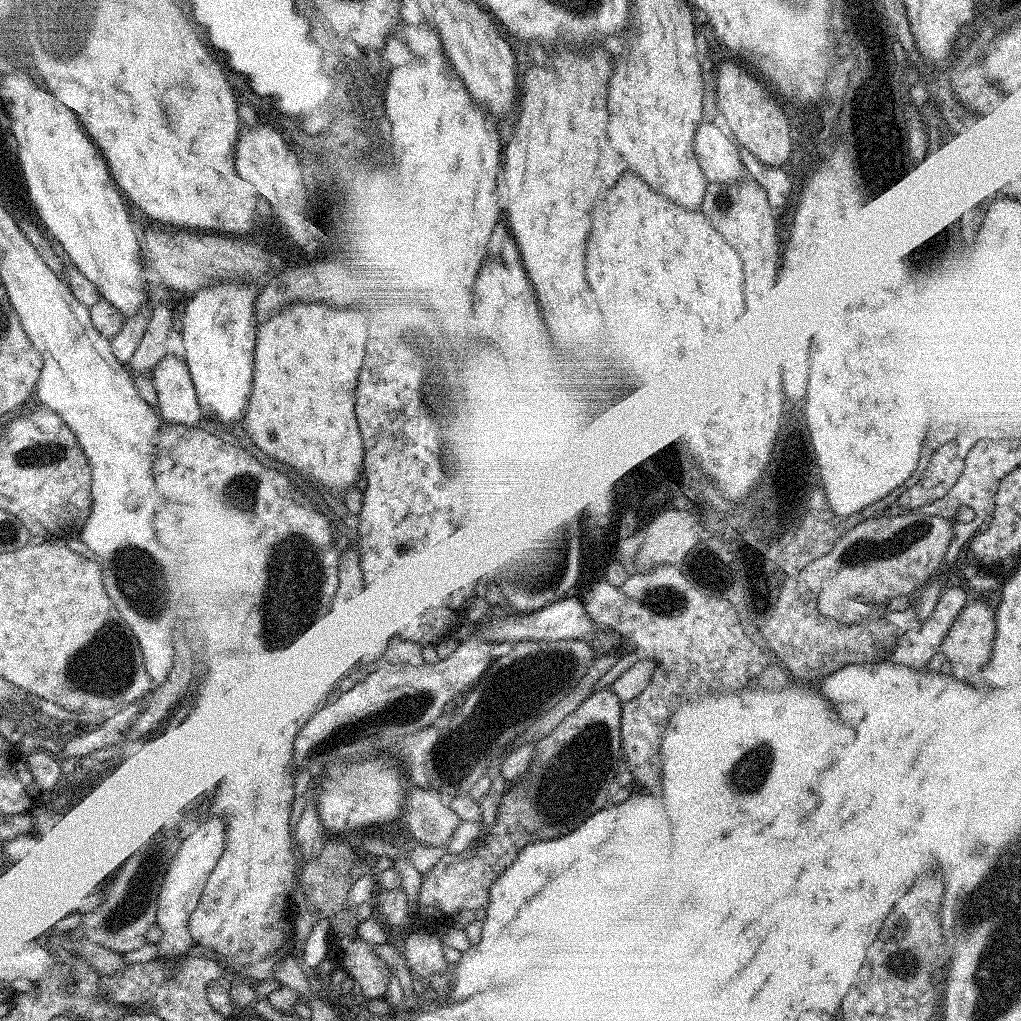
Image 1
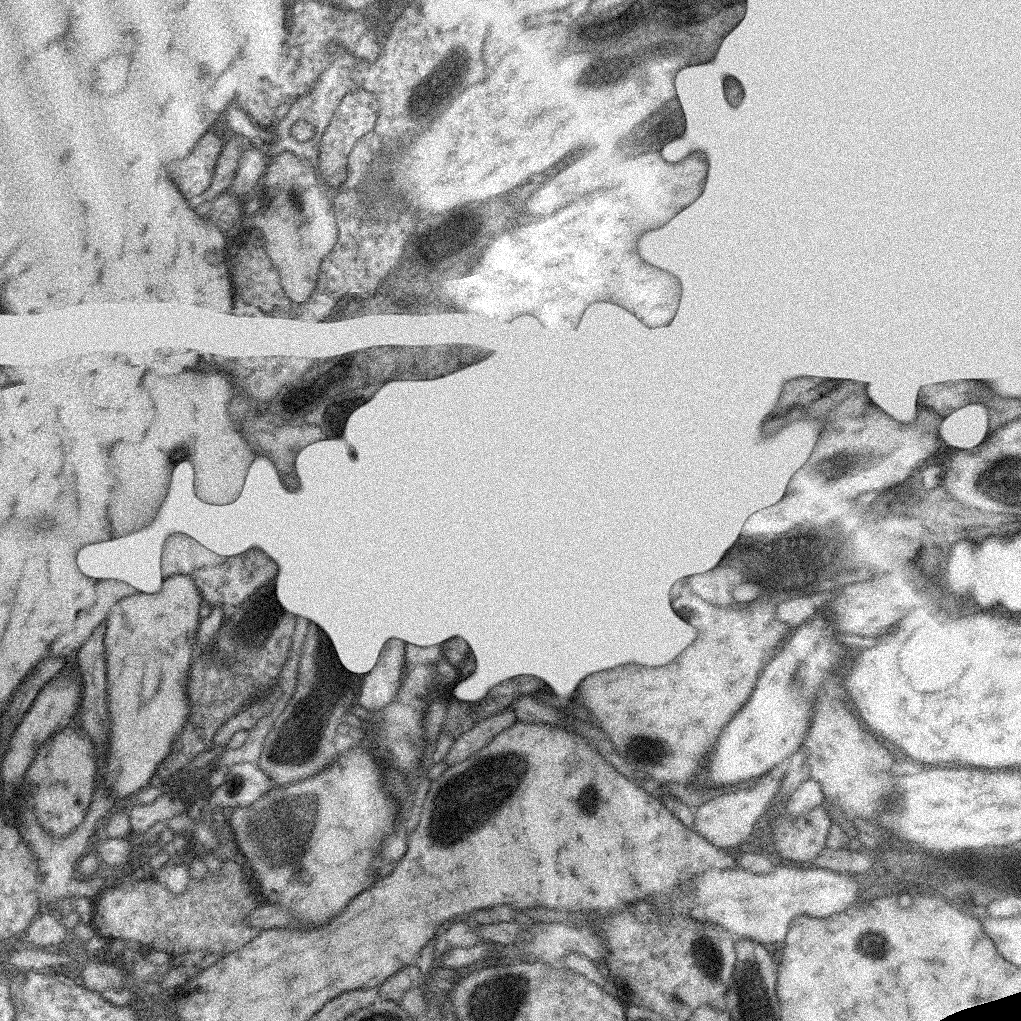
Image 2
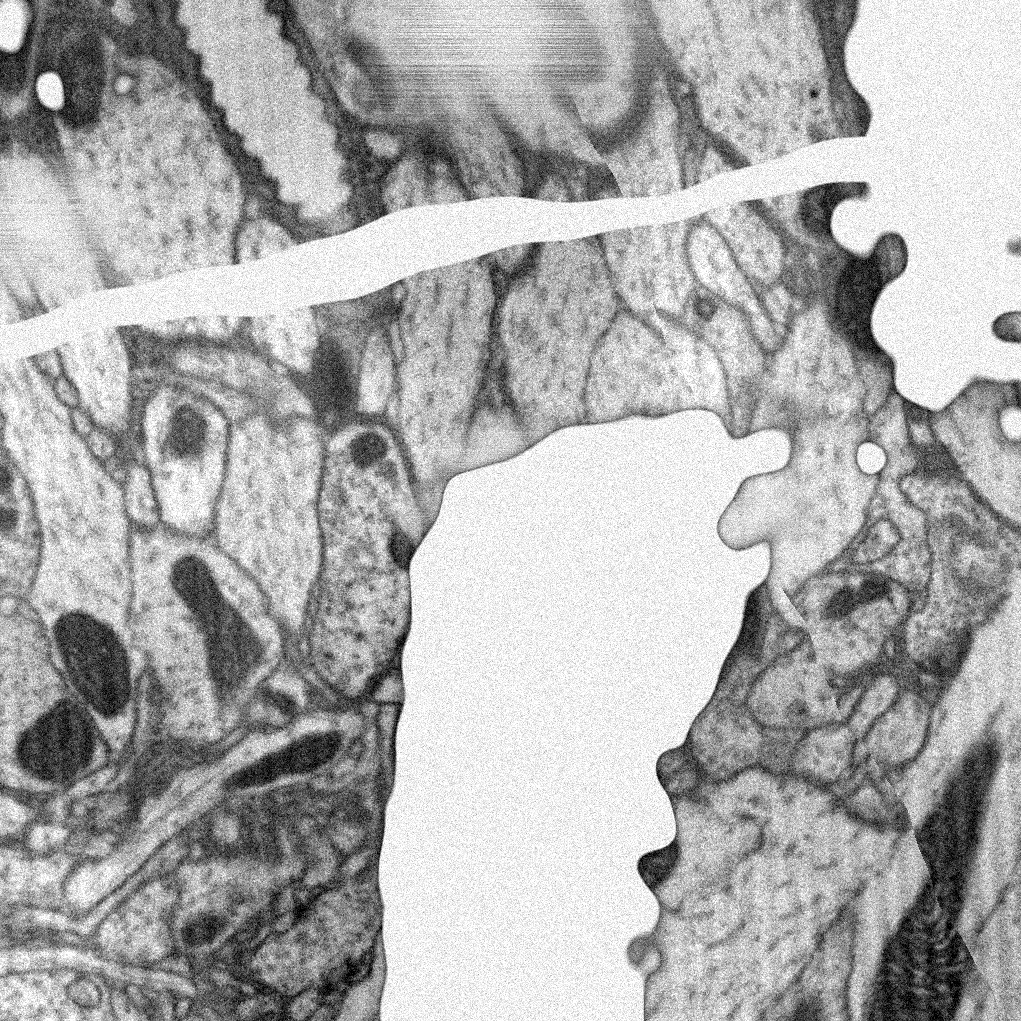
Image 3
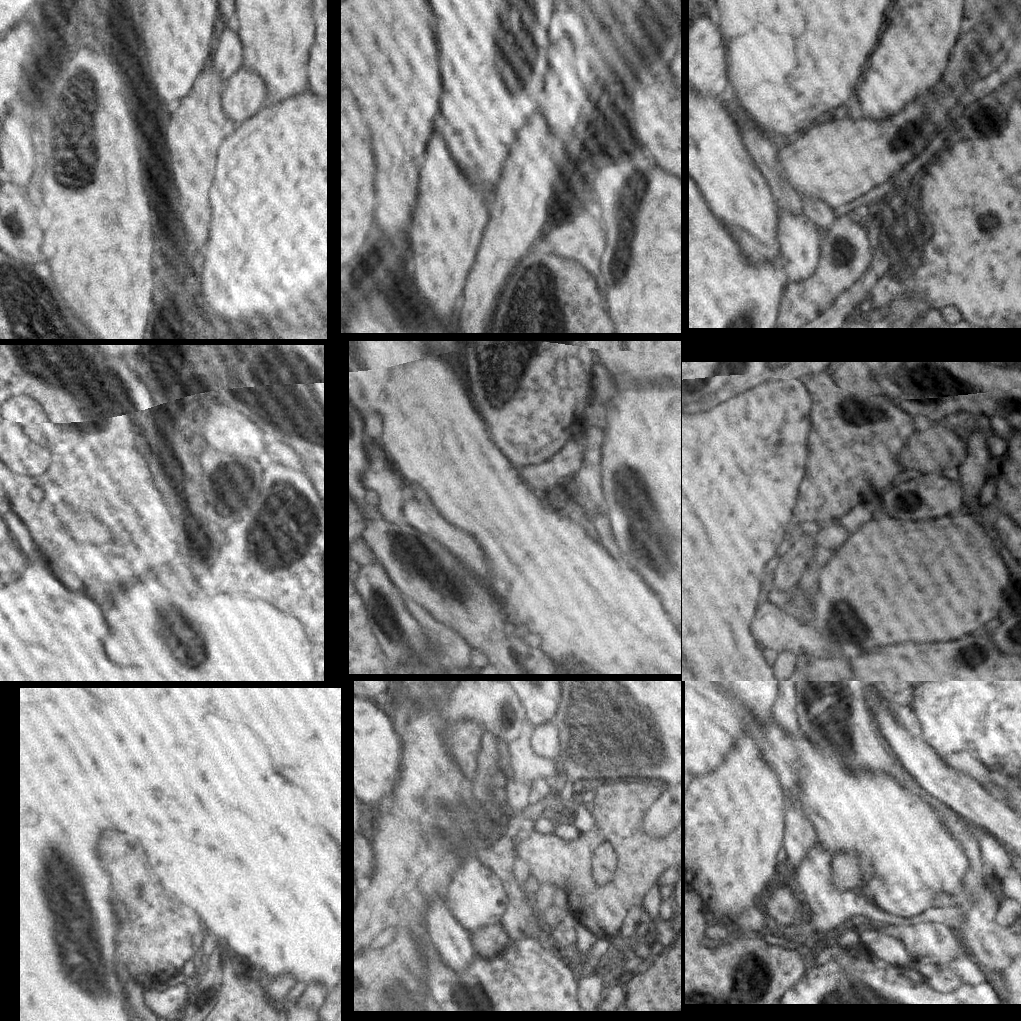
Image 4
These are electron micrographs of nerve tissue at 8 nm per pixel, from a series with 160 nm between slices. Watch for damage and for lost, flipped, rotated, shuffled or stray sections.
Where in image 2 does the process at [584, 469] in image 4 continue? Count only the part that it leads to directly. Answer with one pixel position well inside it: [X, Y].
[471, 740]

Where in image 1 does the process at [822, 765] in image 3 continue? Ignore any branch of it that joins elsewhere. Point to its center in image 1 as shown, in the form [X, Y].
[915, 649]

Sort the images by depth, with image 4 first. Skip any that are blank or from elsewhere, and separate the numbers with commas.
4, 2, 1, 3

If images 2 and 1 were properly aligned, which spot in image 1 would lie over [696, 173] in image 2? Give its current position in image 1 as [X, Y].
[724, 158]

